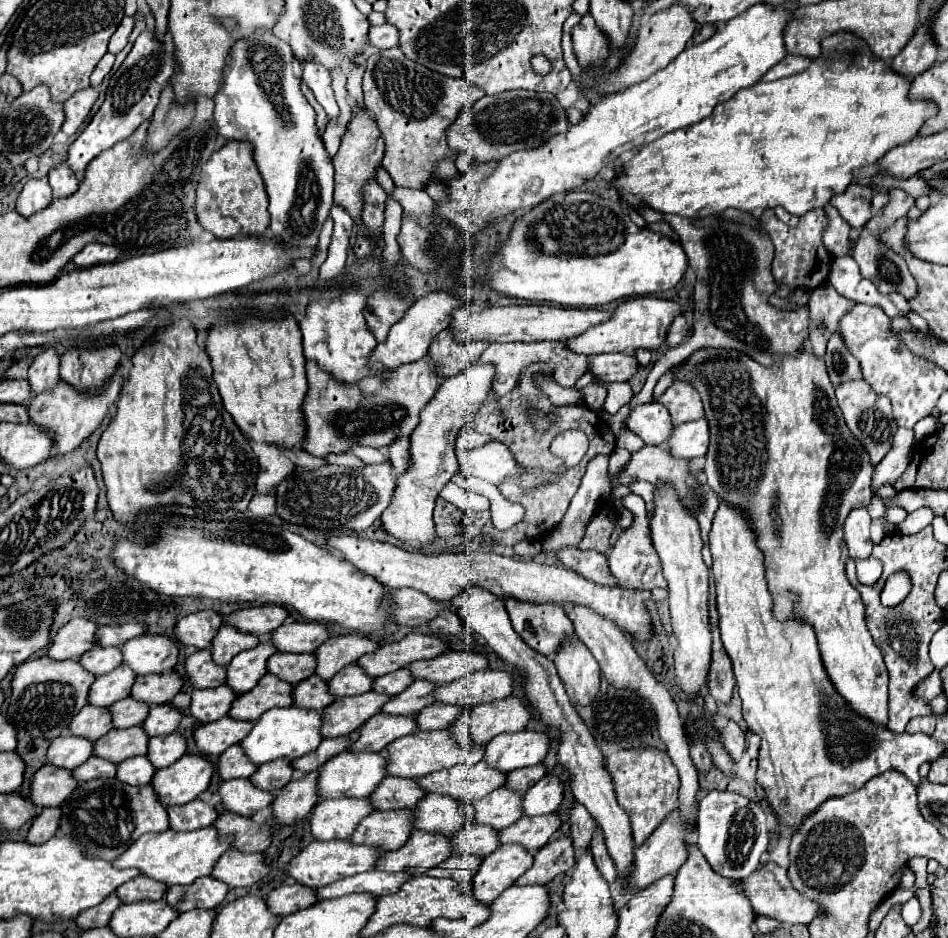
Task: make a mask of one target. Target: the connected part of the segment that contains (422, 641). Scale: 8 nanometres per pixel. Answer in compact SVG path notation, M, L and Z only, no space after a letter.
M409 633L401 641L385 643L375 653L363 655L359 665L371 677L381 677L419 659L433 659L449 649L449 643L437 635Z

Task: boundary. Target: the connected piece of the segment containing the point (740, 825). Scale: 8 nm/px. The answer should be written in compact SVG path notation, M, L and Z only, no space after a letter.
M709 791L709 795L699 803L697 817L697 847L709 861L711 869L725 879L745 879L761 863L761 855L769 845L769 829L765 811L751 799L727 793Z

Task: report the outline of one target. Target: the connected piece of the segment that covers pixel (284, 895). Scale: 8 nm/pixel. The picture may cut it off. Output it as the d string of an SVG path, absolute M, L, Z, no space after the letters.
M293 883L293 885L281 885L279 889L273 889L267 897L269 909L277 913L279 917L291 915L295 911L301 911L309 905L317 903L317 889Z

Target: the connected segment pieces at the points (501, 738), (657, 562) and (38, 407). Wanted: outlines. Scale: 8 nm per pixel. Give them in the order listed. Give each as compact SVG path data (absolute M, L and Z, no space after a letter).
M517 731L501 733L485 745L483 761L505 773L511 773L521 767L537 765L545 759L551 745L551 737L539 731Z
M627 495L621 499L623 507L633 513L633 523L625 531L621 531L617 543L613 545L613 551L609 555L609 567L611 573L619 579L619 587L625 589L655 589L655 587L667 587L667 581L661 571L661 559L653 547L649 521L647 521L647 507L645 501L639 495Z
M121 367L113 375L113 381L105 385L105 393L101 393L101 397L81 397L81 393L73 393L73 389L69 389L69 385L61 385L61 381L53 391L33 397L29 407L29 421L53 437L53 451L47 461L55 461L61 455L71 453L81 445L83 439L87 439L101 425L109 403L115 401L119 395L119 385L121 385Z

